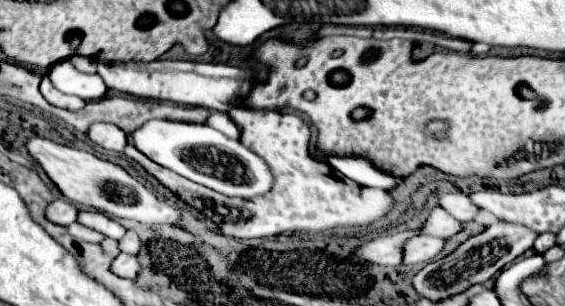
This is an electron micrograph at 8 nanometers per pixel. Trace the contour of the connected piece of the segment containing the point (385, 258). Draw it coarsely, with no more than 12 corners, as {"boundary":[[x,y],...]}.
{"boundary":[[417,230],[379,236],[357,250],[357,256],[381,266],[403,262],[405,242]]}

